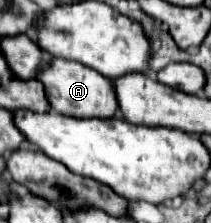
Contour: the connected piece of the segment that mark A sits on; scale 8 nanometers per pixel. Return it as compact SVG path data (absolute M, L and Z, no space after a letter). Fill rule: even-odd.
M51 58L49 64L45 64L41 68L37 80L41 80L45 84L51 108L59 114L67 114L73 118L103 118L103 120L117 116L119 104L117 104L113 80L105 78L103 74L99 74L79 62Z

